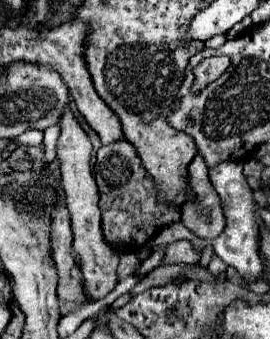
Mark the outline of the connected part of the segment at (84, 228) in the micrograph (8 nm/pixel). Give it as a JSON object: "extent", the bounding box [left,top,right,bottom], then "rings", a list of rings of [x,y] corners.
{"extent":[57,107,119,299],"rings":[[[67,107],[63,111],[63,117],[59,119],[59,139],[57,139],[57,161],[61,169],[61,181],[67,197],[67,209],[71,213],[71,227],[73,227],[73,247],[77,253],[77,259],[81,261],[81,273],[85,277],[85,291],[91,299],[105,297],[115,285],[117,285],[117,265],[119,255],[105,243],[101,235],[101,211],[99,211],[99,189],[95,183],[95,177],[91,175],[89,157],[91,157],[91,141],[73,117],[71,109]]]}

